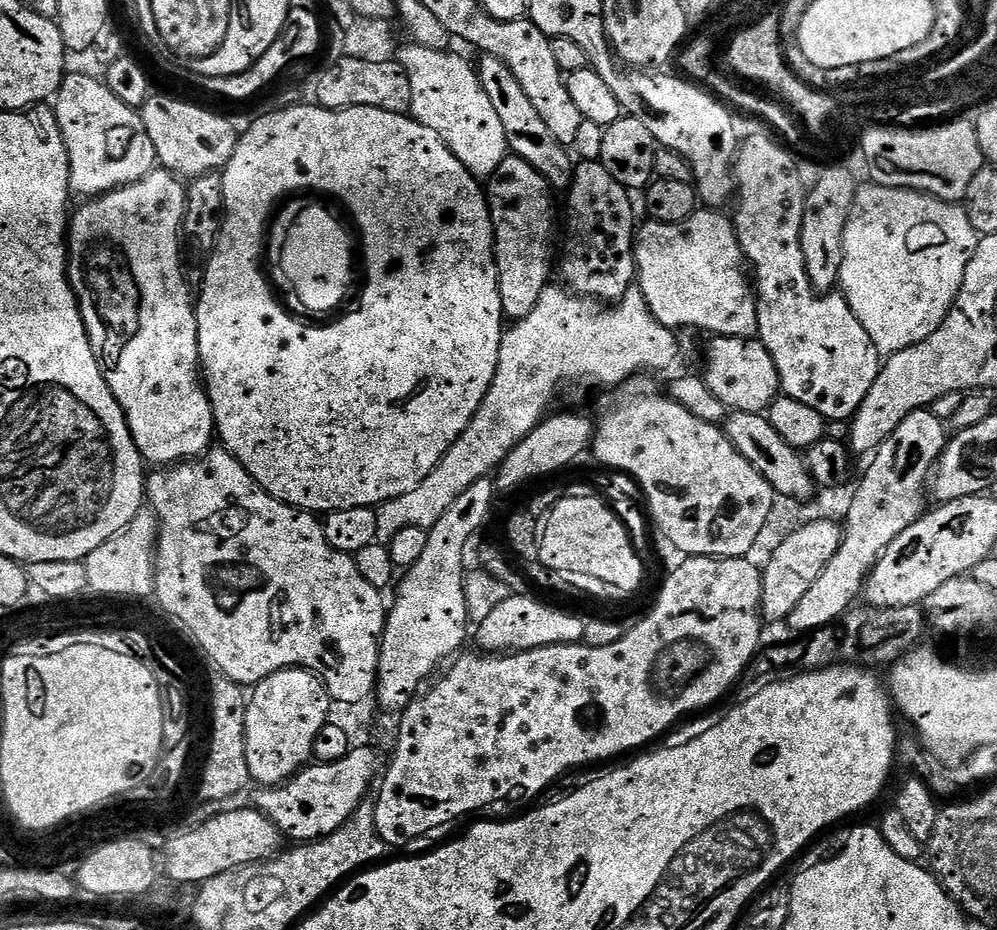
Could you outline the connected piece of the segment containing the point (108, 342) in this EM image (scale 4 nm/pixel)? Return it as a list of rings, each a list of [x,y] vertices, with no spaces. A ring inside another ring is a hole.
[[[154,170],[146,178],[142,178],[138,182],[133,184],[127,184],[125,188],[115,188],[112,192],[105,192],[103,196],[97,196],[95,198],[88,198],[83,201],[84,204],[80,209],[73,211],[70,216],[70,223],[68,225],[68,280],[72,284],[73,290],[76,292],[76,301],[80,303],[80,313],[84,319],[84,325],[88,331],[88,340],[92,343],[92,348],[96,351],[96,355],[100,361],[101,368],[104,369],[104,377],[106,382],[110,386],[110,390],[114,394],[114,398],[118,402],[118,406],[122,406],[124,411],[124,417],[126,422],[130,426],[130,434],[134,438],[134,442],[138,446],[141,456],[144,457],[145,461],[152,466],[171,466],[181,462],[187,462],[189,460],[197,459],[204,455],[208,451],[210,445],[214,440],[214,433],[216,431],[216,419],[212,413],[212,403],[208,397],[208,390],[204,387],[202,379],[202,369],[200,366],[200,355],[198,354],[198,322],[196,321],[196,305],[194,303],[194,292],[188,289],[188,280],[184,277],[184,268],[180,265],[180,256],[182,257],[182,233],[180,227],[184,221],[184,211],[188,205],[188,189],[185,181],[181,177],[173,176],[172,173],[163,170]]]

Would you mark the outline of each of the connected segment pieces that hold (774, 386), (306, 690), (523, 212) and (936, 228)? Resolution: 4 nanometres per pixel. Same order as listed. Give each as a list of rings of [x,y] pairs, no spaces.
[[[712,336],[708,344],[708,365],[702,375],[710,390],[732,412],[767,413],[781,395],[778,366],[770,358],[770,350],[756,338]]]
[[[284,668],[255,685],[250,692],[246,714],[246,766],[250,766],[252,780],[260,786],[283,784],[305,767],[313,759],[312,751],[318,734],[329,723],[328,711],[331,708],[334,708],[334,701],[328,695],[328,687],[316,673],[307,672],[304,668]]]
[[[509,154],[502,166],[492,175],[492,179],[486,184],[486,199],[488,213],[492,216],[492,233],[496,236],[496,269],[500,279],[500,293],[502,294],[502,306],[505,317],[515,322],[525,320],[538,306],[538,298],[550,287],[548,280],[554,276],[554,256],[552,260],[552,223],[556,220],[556,212],[552,209],[553,189],[548,187],[546,178],[530,166],[522,158]]]
[[[871,182],[865,184],[865,188],[864,185],[857,187],[856,201],[846,226],[838,288],[847,298],[848,305],[854,310],[854,314],[862,322],[862,326],[866,326],[866,334],[870,334],[870,342],[874,342],[874,346],[881,354],[891,354],[906,350],[910,346],[914,346],[916,342],[926,342],[926,338],[930,338],[930,334],[934,334],[942,326],[942,322],[950,314],[952,305],[955,304],[958,294],[962,290],[966,278],[966,266],[970,266],[970,258],[974,258],[974,250],[979,246],[981,237],[974,230],[974,226],[970,226],[970,218],[959,203],[940,200],[936,196],[927,196],[924,192],[915,192],[909,188],[887,188]]]

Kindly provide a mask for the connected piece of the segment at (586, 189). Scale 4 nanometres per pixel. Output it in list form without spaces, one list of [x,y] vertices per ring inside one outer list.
[[[580,160],[572,173],[568,196],[568,237],[564,240],[564,257],[559,257],[558,272],[564,275],[563,283],[571,291],[601,302],[619,302],[633,291],[636,274],[636,238],[638,223],[632,209],[633,193],[606,170],[599,160]]]

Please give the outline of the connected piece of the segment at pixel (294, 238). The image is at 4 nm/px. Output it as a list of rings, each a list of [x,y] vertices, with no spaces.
[[[304,208],[289,226],[288,244],[281,246],[280,261],[273,266],[272,272],[275,287],[297,300],[306,311],[332,312],[352,288],[352,240],[326,209]]]

